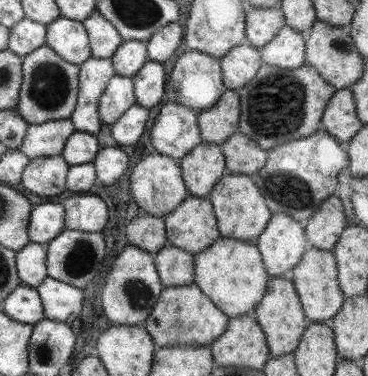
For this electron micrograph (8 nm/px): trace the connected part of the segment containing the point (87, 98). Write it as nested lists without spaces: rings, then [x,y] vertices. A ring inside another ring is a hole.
[[[95,57],[80,68],[78,105],[70,118],[74,120],[76,131],[98,136],[103,124],[99,111],[100,99],[106,93],[110,79],[117,75],[116,70],[111,58]]]

